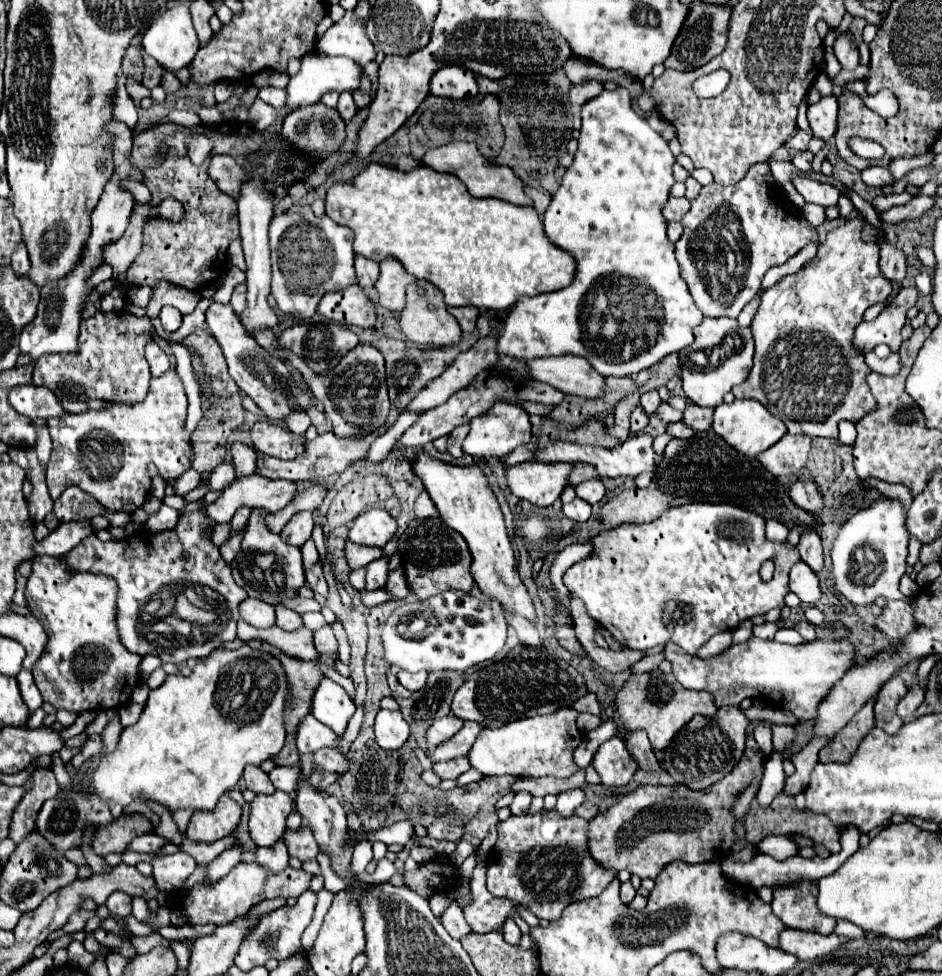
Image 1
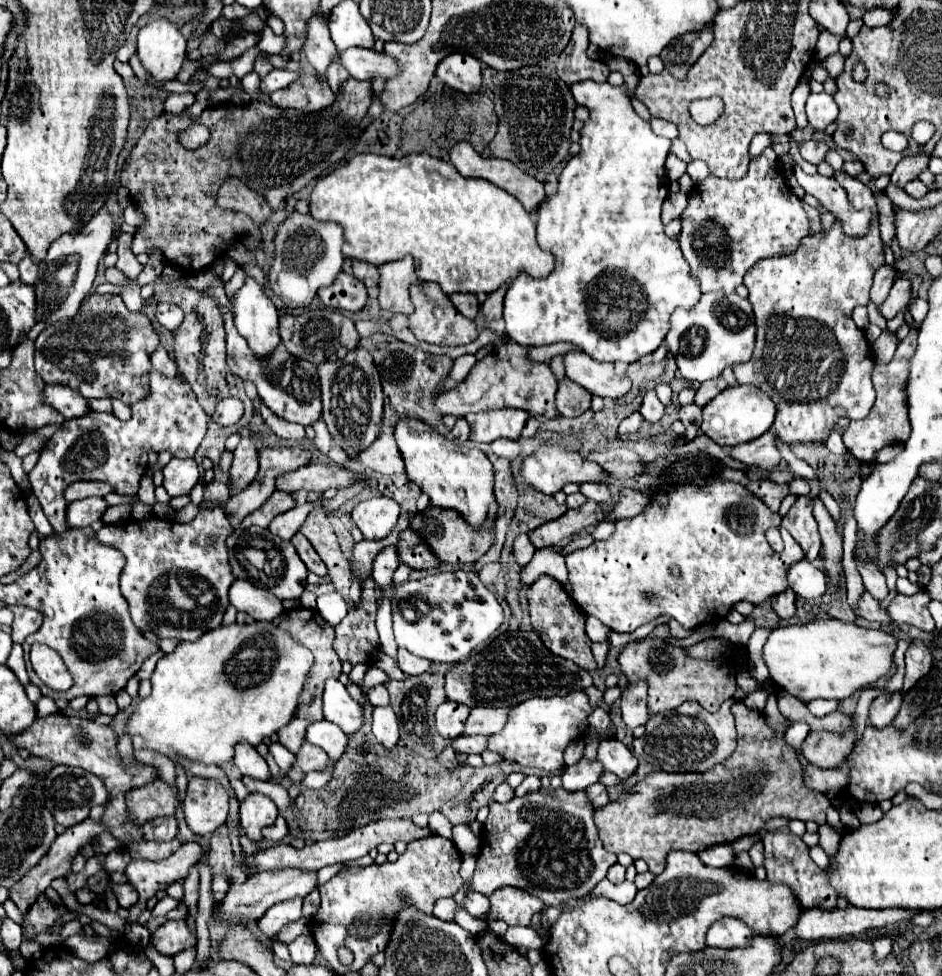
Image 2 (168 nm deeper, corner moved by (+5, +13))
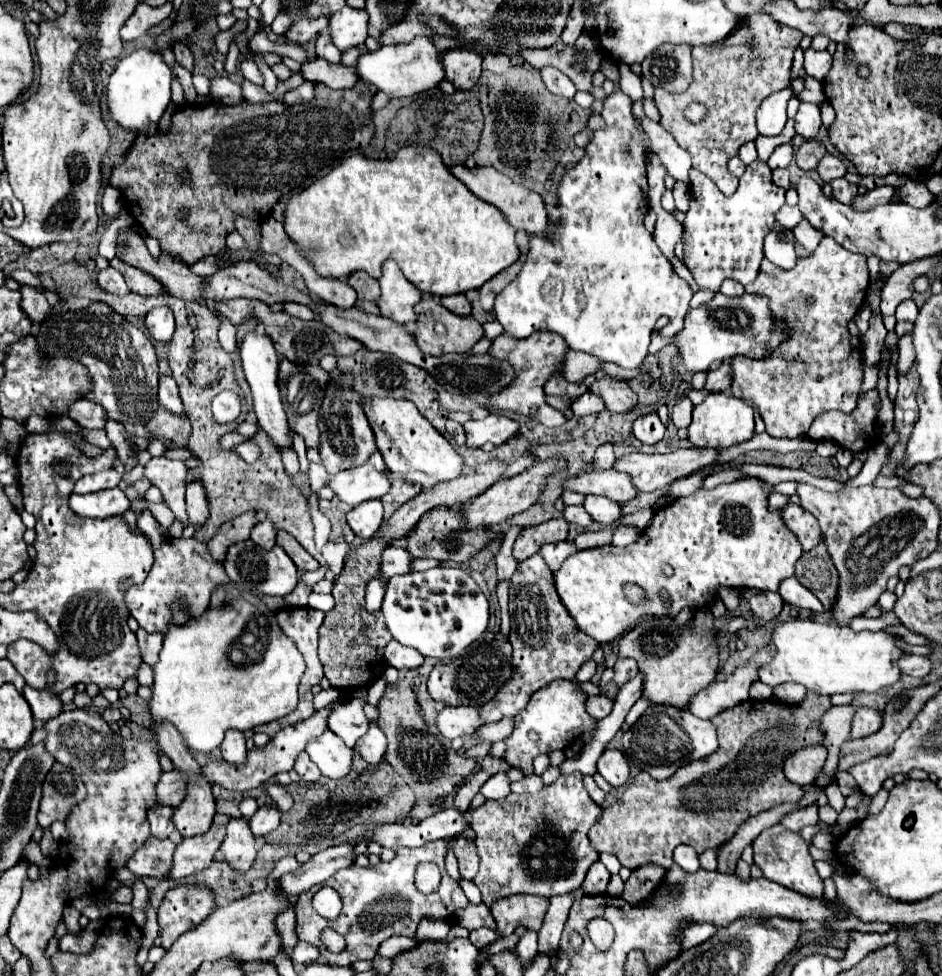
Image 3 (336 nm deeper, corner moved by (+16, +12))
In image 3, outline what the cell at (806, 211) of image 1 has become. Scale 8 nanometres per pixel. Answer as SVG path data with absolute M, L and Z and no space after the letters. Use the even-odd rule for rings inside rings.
M800 220L794 226L794 236L808 252L814 252L816 246L820 244L820 240L824 238L824 232L820 232L818 228L812 228L812 224L808 224L808 220Z

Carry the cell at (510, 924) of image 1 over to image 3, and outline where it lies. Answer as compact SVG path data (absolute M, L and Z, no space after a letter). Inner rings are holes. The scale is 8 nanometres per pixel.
M478 928L478 930L470 932L470 940L472 940L472 944L476 944L476 948L484 948L484 946L492 944L496 938L498 936L490 928Z

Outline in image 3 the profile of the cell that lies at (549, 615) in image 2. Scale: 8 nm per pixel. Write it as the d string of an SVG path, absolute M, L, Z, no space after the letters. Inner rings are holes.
M540 554L520 562L510 578L510 616L512 630L508 640L512 644L512 680L508 680L508 684L504 684L504 688L480 708L484 722L498 722L504 716L516 716L516 712L528 704L530 696L554 678L574 680L578 668L592 658L598 648L596 640L576 628L554 588L552 572Z

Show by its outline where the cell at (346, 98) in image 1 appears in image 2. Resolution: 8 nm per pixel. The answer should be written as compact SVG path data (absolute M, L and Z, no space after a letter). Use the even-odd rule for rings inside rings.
M333 59L333 63L329 65L329 71L327 71L327 83L329 83L331 91L333 91L333 93L339 93L341 83L343 83L347 77L349 77L347 71L337 63L337 59Z

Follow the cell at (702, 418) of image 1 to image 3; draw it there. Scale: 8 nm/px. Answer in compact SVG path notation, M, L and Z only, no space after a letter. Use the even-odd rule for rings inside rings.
M722 362L722 366L714 372L708 372L708 380L706 380L706 388L708 390L716 390L716 392L726 392L730 388L730 380L732 378L732 366L730 362Z

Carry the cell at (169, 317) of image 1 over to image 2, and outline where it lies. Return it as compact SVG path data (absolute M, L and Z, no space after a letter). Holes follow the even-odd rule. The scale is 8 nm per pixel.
M159 303L155 315L157 315L157 321L169 331L175 331L183 321L183 311L173 303Z

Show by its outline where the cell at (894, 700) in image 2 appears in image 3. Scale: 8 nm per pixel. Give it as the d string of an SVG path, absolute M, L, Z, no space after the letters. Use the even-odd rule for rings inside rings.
M862 706L862 708L856 708L850 738L864 738L864 736L870 736L870 734L878 732L880 728L882 728L880 712L874 710L874 708Z

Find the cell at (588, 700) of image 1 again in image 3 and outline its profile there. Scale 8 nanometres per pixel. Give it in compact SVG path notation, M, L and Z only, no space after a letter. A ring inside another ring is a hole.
M590 696L586 702L586 708L590 716L594 716L596 720L602 720L604 716L608 716L608 712L612 712L612 704L614 700L608 696Z

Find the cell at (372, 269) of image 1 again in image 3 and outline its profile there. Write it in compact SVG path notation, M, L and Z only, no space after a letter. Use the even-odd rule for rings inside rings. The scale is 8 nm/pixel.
M354 272L346 280L358 294L360 300L370 300L376 302L380 298L380 286L374 278L370 278L366 272Z

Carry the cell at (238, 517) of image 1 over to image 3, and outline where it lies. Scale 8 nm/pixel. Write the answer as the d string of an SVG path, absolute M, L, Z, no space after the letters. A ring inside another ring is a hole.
M250 440L250 442L244 442L244 444L238 444L234 448L240 456L244 456L246 462L256 462L260 458L260 448Z

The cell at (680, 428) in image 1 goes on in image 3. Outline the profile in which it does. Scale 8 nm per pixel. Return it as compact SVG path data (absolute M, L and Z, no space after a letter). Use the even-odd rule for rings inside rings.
M678 398L672 406L672 422L676 428L688 428L690 426L690 420L692 420L692 408L694 404L690 402L690 398Z

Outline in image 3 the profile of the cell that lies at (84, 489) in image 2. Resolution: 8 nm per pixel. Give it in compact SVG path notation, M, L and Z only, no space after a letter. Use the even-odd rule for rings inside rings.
M114 468L110 470L102 470L90 476L84 476L76 482L74 492L76 494L90 494L90 492L98 492L98 490L108 490L108 488L116 488L118 482L122 480L122 474Z

